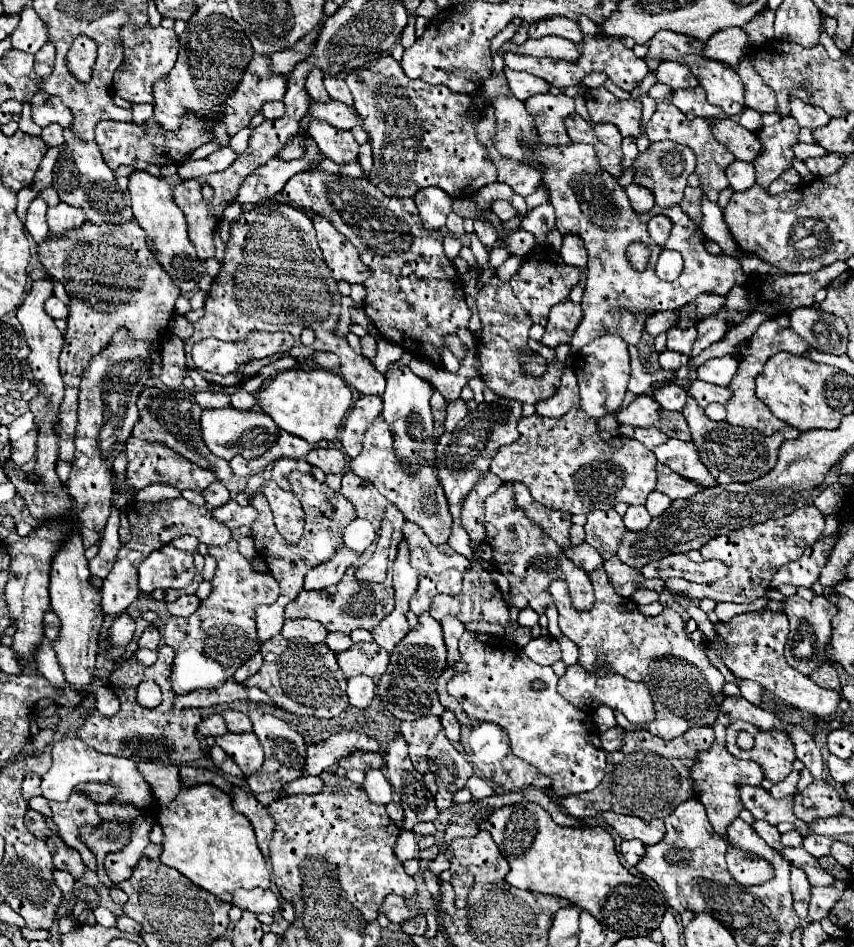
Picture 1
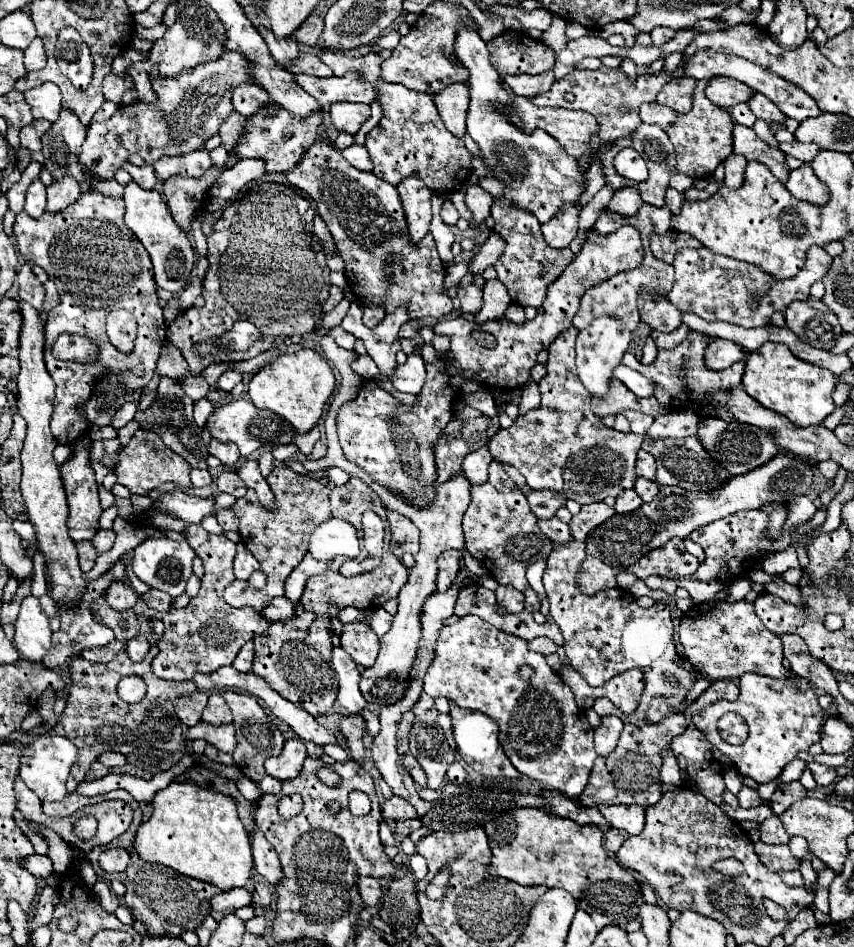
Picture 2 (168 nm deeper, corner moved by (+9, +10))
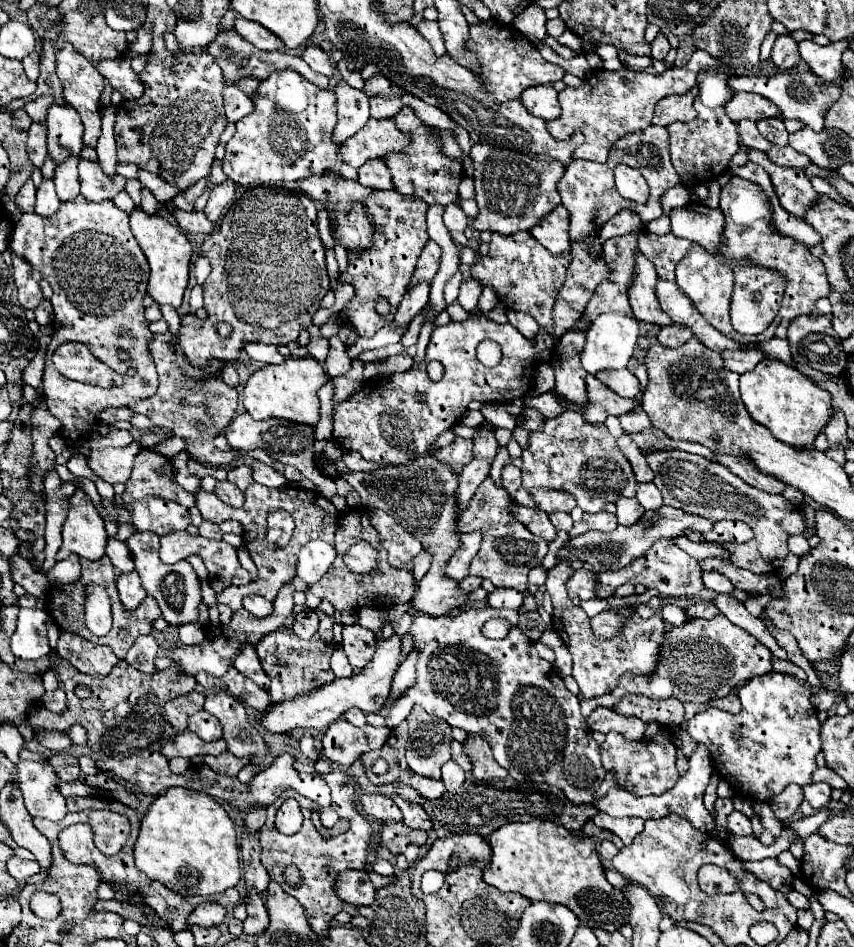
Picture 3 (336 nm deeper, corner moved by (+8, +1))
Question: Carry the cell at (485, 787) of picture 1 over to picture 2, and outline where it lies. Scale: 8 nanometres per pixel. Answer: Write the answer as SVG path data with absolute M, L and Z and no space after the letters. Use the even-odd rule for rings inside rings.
M454 761L454 763L448 767L446 777L448 777L448 781L454 783L454 785L464 785L464 783L466 783L466 769L464 769L458 761Z

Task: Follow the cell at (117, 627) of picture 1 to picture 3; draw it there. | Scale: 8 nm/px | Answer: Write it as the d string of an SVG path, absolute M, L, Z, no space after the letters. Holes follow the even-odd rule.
M127 572L127 574L121 574L117 578L117 588L119 588L119 596L121 596L121 602L127 610L135 610L143 598L147 596L139 578L137 578L137 572Z

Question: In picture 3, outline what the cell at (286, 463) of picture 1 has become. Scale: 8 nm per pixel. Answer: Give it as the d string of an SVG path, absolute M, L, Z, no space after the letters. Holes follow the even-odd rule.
M253 460L251 464L251 470L253 470L253 480L257 484L263 484L263 486L269 486L269 488L279 488L285 484L285 476L279 474L275 468L263 464L263 462L257 462Z

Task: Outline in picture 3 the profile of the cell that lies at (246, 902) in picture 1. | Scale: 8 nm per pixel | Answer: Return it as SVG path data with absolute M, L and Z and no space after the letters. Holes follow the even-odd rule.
M201 904L189 914L189 926L201 926L201 928L211 928L219 926L225 920L227 910L219 904Z

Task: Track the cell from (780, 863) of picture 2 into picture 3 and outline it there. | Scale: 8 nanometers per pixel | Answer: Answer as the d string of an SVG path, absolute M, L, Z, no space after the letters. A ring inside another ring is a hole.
M767 858L761 862L745 862L745 870L761 878L763 882L769 882L773 890L781 890L783 894L793 890L793 874L789 872L789 868L779 864L777 858Z

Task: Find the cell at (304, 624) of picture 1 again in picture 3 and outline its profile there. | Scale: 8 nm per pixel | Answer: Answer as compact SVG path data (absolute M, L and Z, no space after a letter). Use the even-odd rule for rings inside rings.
M245 596L243 598L243 608L249 610L253 616L257 618L263 618L263 616L269 616L271 610L273 610L273 602L261 598L261 596Z

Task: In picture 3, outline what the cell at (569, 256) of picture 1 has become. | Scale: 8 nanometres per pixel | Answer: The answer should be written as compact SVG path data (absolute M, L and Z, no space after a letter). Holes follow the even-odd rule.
M559 204L537 226L533 226L533 230L529 230L529 232L551 254L561 254L561 252L569 250L567 230L569 230L569 214L567 214L565 206Z

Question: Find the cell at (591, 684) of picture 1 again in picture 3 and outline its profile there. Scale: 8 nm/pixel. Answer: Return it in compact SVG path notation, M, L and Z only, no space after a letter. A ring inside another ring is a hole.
M717 614L711 620L687 620L685 626L677 626L671 628L671 632L665 634L661 650L659 650L659 662L657 662L657 670L649 676L633 676L633 674L623 674L619 678L617 688L611 694L603 694L599 698L585 698L583 694L579 694L579 704L581 704L581 714L589 716L595 708L605 706L611 708L615 706L625 694L643 694L649 698L677 698L681 702L701 702L707 704L715 698L723 698L727 696L733 688L737 688L739 684L755 678L755 676L765 676L771 672L771 650L765 648L761 642L757 642L749 632L745 632L743 628L735 626L733 622L729 622L723 614Z

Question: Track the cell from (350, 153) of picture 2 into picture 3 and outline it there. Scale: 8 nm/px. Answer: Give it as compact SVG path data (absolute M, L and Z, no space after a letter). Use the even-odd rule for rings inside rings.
M381 158L365 162L359 168L359 182L363 186L377 188L377 190L389 190L389 188L393 188L393 178L389 174L389 168L385 166L385 160L381 160Z

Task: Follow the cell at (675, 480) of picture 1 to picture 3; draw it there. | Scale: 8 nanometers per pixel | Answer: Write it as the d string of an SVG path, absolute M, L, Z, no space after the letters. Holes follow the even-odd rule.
M623 434L617 444L619 444L619 450L625 454L625 458L629 460L631 468L633 468L633 474L635 474L635 480L637 482L653 482L653 472L645 460L645 454L633 444L629 442L631 438L627 434Z

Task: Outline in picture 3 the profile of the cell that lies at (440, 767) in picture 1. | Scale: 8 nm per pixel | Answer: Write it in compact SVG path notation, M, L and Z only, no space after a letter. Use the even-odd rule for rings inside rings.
M415 706L407 722L409 768L419 776L441 780L441 766L451 758L451 726L445 720L427 714L421 706Z

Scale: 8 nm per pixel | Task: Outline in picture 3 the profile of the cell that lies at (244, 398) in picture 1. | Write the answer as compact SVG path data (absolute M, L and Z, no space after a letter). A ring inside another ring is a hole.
M227 362L227 364L225 364L225 368L221 370L221 378L223 378L225 384L229 384L229 386L233 386L233 388L239 384L239 376L237 376L237 370L235 370L233 362Z

